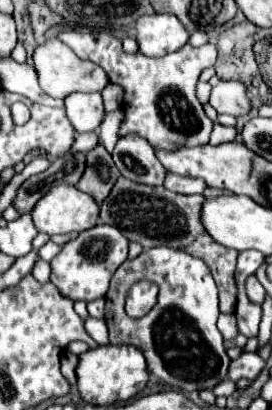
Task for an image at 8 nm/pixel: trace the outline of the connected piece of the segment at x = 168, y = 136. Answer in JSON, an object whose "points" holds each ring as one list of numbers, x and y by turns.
{"points":[[65,27,60,30,57,35,65,45,69,45,81,59,89,59,95,65,103,67,111,79,111,83,117,83,125,89,125,119,119,127,119,137,121,135,143,135,143,139,147,139,153,147,161,147,161,149,177,149,177,147,195,147,195,145,203,145,209,141,209,133,213,129,211,119,205,115,203,105,199,103,197,95,195,95,195,87,199,81,199,75,203,69,213,67,217,61,217,49,211,43,205,43,201,47,193,47,193,45,185,45,161,59,151,59,145,55,127,55,121,47,121,41,117,37,113,37,110,32,90,32,80,29]]}

